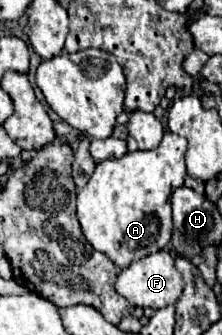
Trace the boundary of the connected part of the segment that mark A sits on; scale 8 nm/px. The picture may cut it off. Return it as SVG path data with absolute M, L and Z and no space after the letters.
M164 132L164 138L156 150L128 152L122 158L110 158L100 162L88 184L82 188L82 192L78 192L78 220L84 238L90 242L94 250L106 254L118 268L126 268L134 260L140 260L168 246L172 236L170 194L184 184L186 178L184 152L186 152L186 140L180 138L178 134Z

